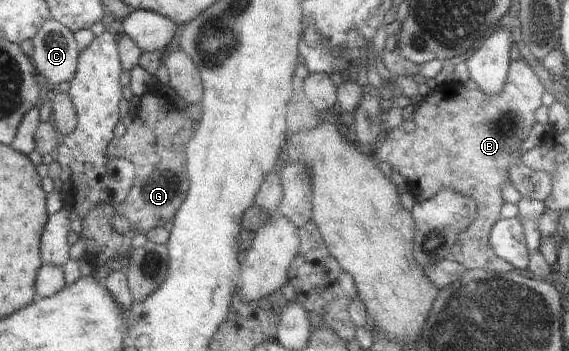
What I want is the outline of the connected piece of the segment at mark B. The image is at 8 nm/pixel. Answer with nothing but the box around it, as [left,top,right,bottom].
[375,45,547,273]

